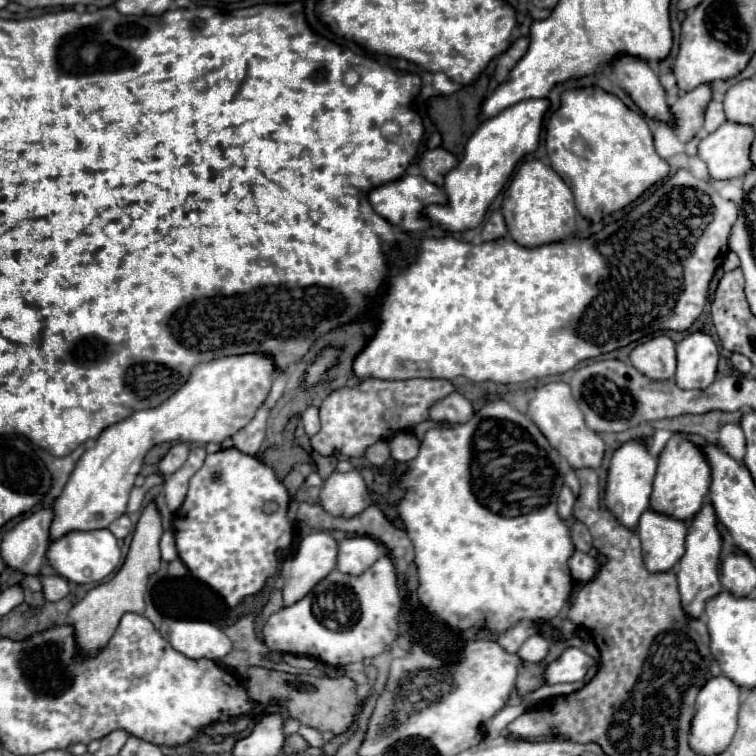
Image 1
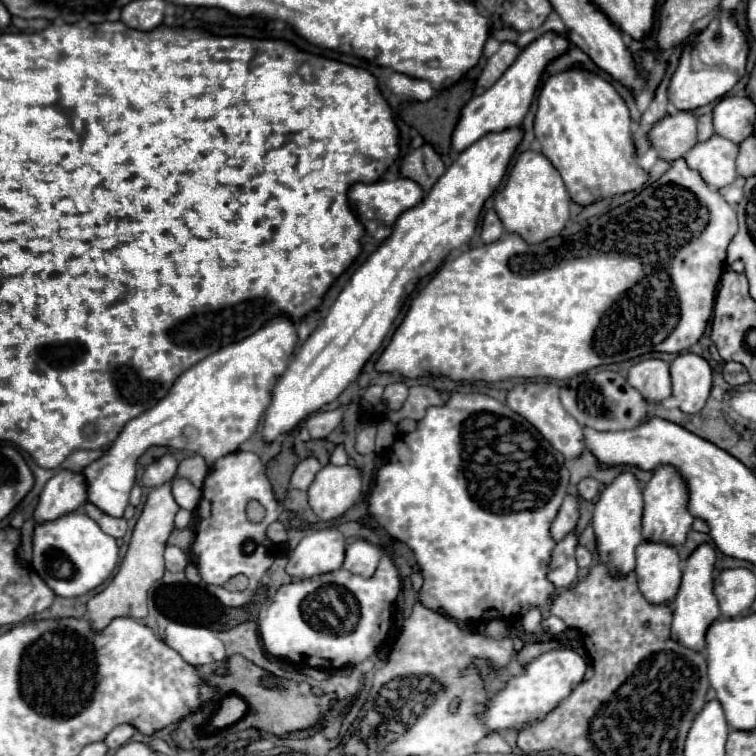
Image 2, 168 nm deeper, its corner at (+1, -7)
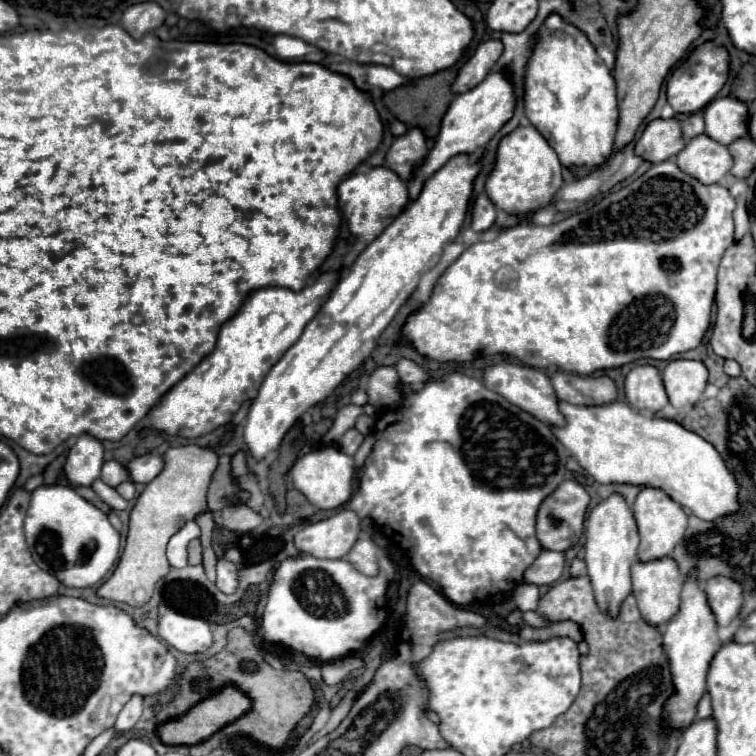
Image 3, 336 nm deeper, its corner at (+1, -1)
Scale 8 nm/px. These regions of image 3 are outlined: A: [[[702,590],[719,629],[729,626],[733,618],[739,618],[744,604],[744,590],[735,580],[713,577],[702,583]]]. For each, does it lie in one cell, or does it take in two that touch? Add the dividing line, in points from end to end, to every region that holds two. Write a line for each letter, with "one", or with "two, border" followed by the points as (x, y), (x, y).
A: one

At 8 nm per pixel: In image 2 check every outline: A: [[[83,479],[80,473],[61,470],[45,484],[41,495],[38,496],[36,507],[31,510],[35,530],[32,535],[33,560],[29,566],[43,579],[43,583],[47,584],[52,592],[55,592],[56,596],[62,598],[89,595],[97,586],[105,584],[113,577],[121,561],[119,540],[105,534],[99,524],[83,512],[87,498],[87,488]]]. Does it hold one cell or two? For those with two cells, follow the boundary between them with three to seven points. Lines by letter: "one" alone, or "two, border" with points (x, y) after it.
A: two, border (82, 512), (80, 510), (71, 511), (49, 522), (35, 525)

